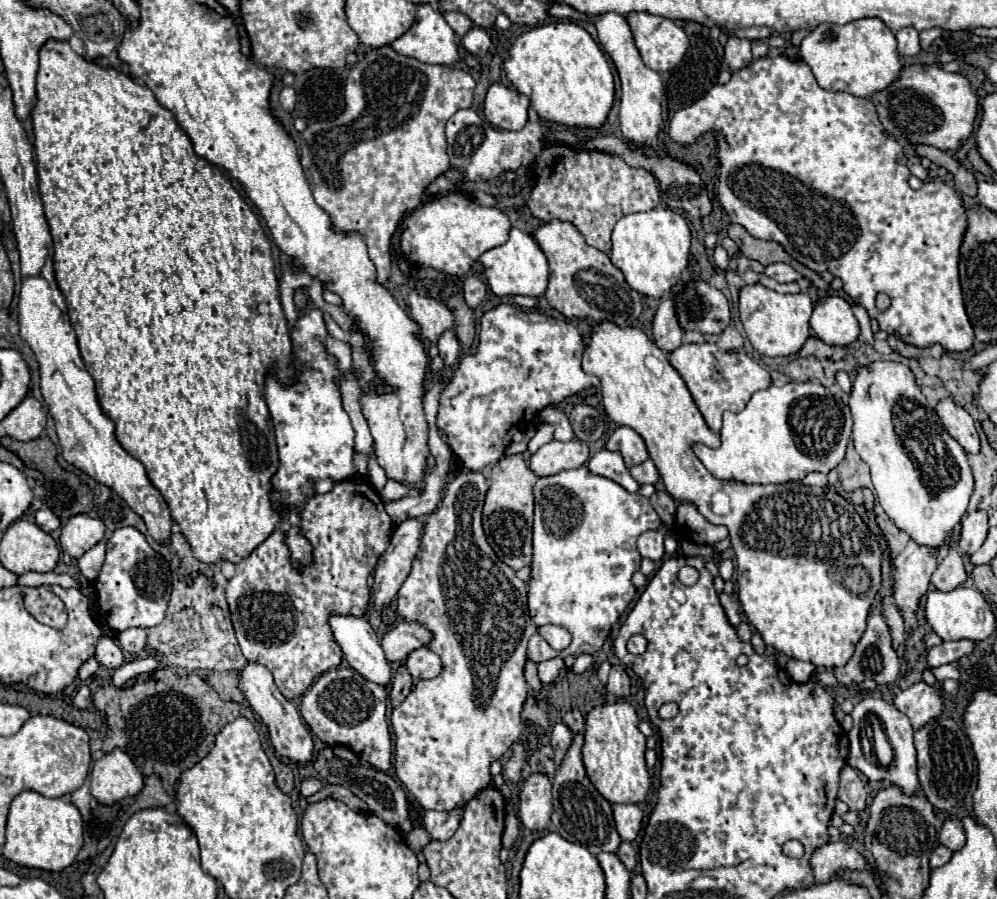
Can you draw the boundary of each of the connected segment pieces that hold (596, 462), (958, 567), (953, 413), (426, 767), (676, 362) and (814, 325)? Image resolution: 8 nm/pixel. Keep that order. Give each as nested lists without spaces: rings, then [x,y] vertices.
[[[603,448],[587,462],[587,468],[593,474],[599,474],[599,476],[605,476],[605,478],[617,482],[627,492],[639,492],[639,484],[629,474],[629,470],[627,470],[627,466],[623,462],[623,456],[619,452],[611,452],[611,450]]]
[[[949,548],[947,556],[941,560],[941,564],[937,566],[937,570],[931,576],[931,582],[937,590],[941,592],[951,592],[959,586],[963,586],[963,582],[967,580],[967,572],[965,572],[965,564],[961,554],[955,548]]]
[[[945,398],[937,404],[935,408],[943,428],[965,448],[967,454],[979,454],[981,444],[979,444],[979,434],[975,430],[975,420],[967,410],[957,406],[953,398]]]
[[[465,472],[465,474],[459,474],[455,480],[451,480],[445,488],[445,494],[443,494],[443,500],[441,500],[441,506],[427,518],[427,526],[425,526],[425,534],[423,534],[423,540],[421,540],[421,548],[413,560],[413,568],[407,576],[407,580],[403,582],[399,594],[397,594],[397,610],[399,614],[407,620],[407,622],[413,622],[413,620],[419,620],[423,622],[431,632],[433,632],[433,642],[429,644],[429,650],[433,650],[435,654],[441,656],[443,660],[443,674],[439,678],[433,678],[433,680],[419,680],[417,686],[411,688],[409,696],[397,706],[393,708],[393,714],[391,714],[391,726],[395,730],[395,772],[399,776],[399,780],[403,782],[403,786],[417,798],[417,802],[425,808],[425,810],[439,810],[439,812],[451,812],[455,808],[465,808],[467,802],[477,794],[481,792],[483,788],[487,788],[491,784],[491,764],[495,760],[499,760],[509,748],[513,742],[519,740],[521,732],[523,732],[523,722],[519,718],[521,710],[523,710],[523,700],[527,698],[527,692],[529,692],[529,686],[525,682],[525,676],[523,676],[523,666],[527,662],[527,642],[529,638],[535,634],[535,626],[531,622],[531,616],[529,616],[529,610],[527,610],[527,586],[523,580],[519,580],[515,576],[515,572],[505,566],[493,552],[493,548],[487,544],[487,538],[483,534],[483,528],[481,528],[481,510],[483,510],[483,500],[485,500],[485,494],[487,494],[487,480],[481,472]]]
[[[683,344],[669,354],[669,362],[685,380],[707,426],[717,434],[721,432],[723,412],[741,412],[753,392],[771,386],[771,376],[759,362],[745,352],[723,352],[717,344]]]
[[[829,296],[817,302],[809,322],[813,334],[831,346],[849,346],[859,336],[859,322],[843,296]]]

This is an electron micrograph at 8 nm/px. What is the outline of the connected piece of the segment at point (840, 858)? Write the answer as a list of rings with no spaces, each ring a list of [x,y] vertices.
[[[843,840],[829,842],[825,846],[815,848],[809,864],[813,870],[815,882],[827,882],[833,874],[845,868],[871,868],[873,870],[873,864],[865,856],[861,856],[855,848],[845,844]]]

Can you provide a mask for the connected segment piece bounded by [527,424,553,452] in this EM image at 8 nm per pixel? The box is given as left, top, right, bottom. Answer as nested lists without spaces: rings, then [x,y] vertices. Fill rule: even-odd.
[[[541,424],[539,428],[537,428],[537,434],[531,438],[531,442],[529,442],[529,452],[537,452],[543,444],[547,444],[547,442],[551,442],[553,440],[553,426],[551,424]]]

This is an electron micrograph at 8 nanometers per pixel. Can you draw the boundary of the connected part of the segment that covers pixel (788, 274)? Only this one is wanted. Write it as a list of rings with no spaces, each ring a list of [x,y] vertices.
[[[769,264],[769,266],[765,268],[765,274],[767,274],[769,278],[775,278],[779,284],[797,282],[797,280],[801,278],[801,274],[799,274],[795,268],[791,268],[789,264]]]

